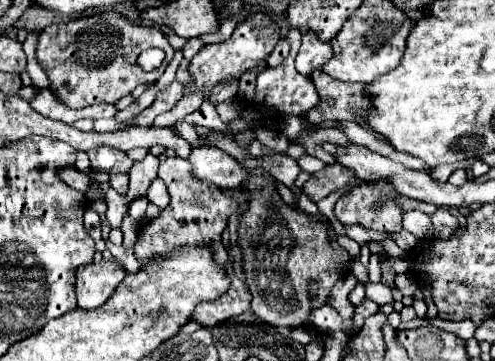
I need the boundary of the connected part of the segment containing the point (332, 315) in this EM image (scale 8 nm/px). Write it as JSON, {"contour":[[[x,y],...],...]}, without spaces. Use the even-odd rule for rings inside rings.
{"contour":[[[330,304],[314,310],[314,322],[310,324],[312,328],[318,328],[322,332],[346,332],[346,334],[356,334],[354,320],[344,320]]]}

